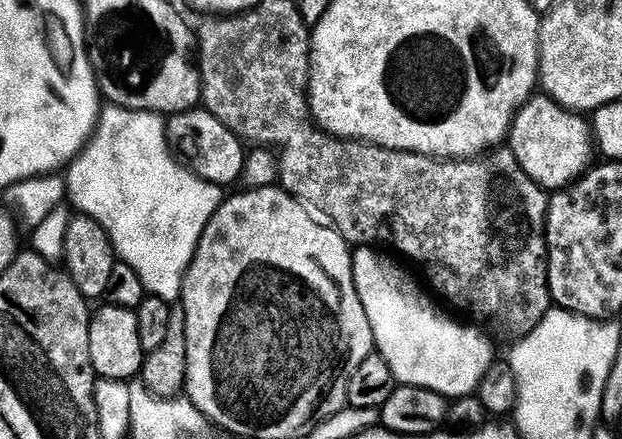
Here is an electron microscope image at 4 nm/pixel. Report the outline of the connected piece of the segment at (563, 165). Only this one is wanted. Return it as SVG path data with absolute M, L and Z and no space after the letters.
M551 101L536 102L521 107L512 120L511 158L545 192L563 191L588 174L593 166L594 141L590 123L583 114L562 110Z

